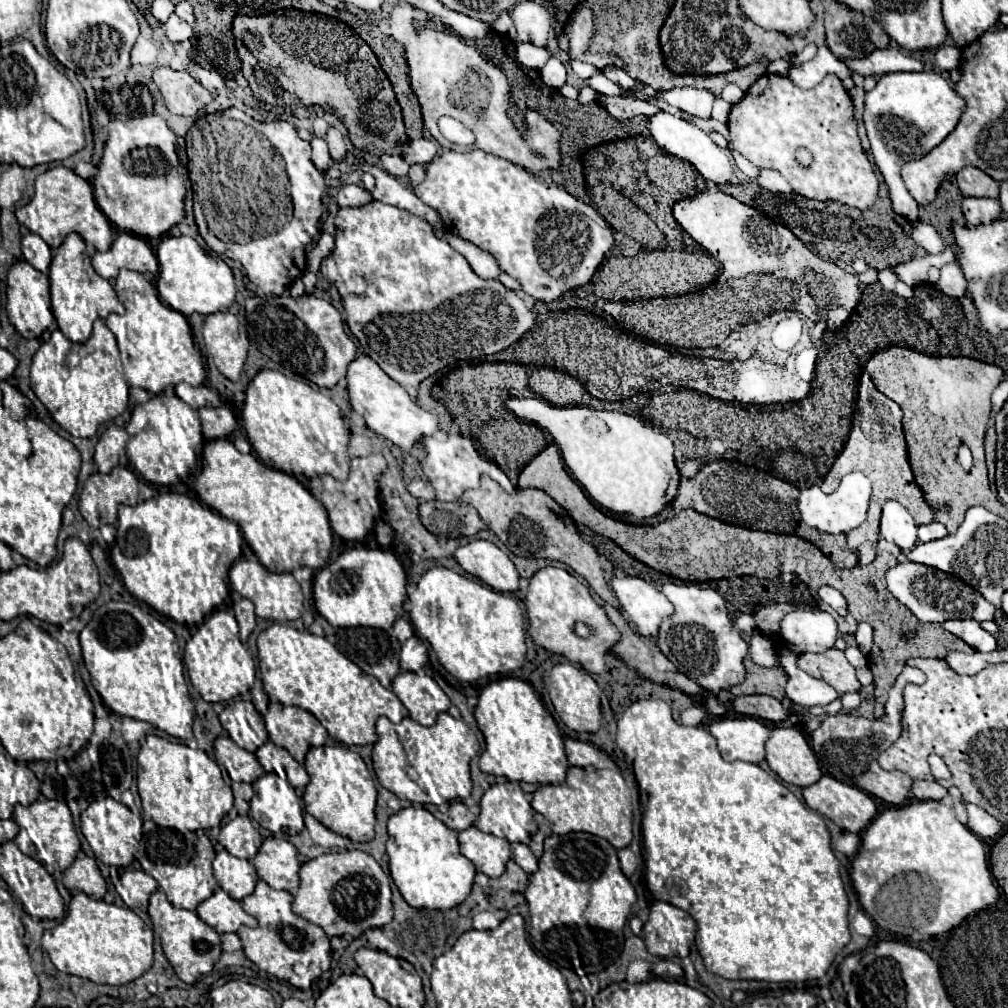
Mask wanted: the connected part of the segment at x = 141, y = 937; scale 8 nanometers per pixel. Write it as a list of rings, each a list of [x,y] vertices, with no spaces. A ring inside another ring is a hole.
[[[82,892],[72,896],[68,916],[42,936],[42,948],[60,972],[110,986],[128,984],[152,968],[152,942],[152,928],[130,908],[120,908],[104,900],[90,900]]]

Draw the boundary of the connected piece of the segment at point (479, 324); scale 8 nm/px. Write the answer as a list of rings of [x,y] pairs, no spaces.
[[[372,200],[370,204],[360,206],[360,208],[342,208],[342,210],[338,210],[334,224],[336,224],[334,254],[330,252],[324,258],[324,262],[320,266],[320,272],[330,284],[336,286],[336,290],[338,290],[338,294],[342,298],[342,306],[346,308],[346,324],[348,324],[350,332],[358,338],[360,350],[366,356],[370,356],[392,380],[396,380],[402,386],[416,386],[418,388],[418,384],[424,378],[440,372],[442,368],[446,368],[448,364],[454,364],[456,360],[472,360],[472,358],[496,354],[496,352],[508,348],[510,344],[514,344],[522,334],[526,334],[536,324],[536,314],[524,304],[524,300],[514,290],[506,288],[500,280],[482,280],[480,276],[476,276],[474,270],[470,268],[470,264],[466,262],[466,258],[460,252],[456,252],[454,248],[450,248],[450,244],[446,244],[446,240],[438,238],[434,234],[432,226],[426,224],[426,220],[422,220],[420,216],[414,216],[412,212],[406,212],[402,208],[388,206],[388,204]]]

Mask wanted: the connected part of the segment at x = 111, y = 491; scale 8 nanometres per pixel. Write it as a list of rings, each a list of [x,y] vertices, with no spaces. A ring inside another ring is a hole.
[[[116,466],[110,474],[92,474],[86,480],[86,486],[80,494],[80,514],[92,528],[100,528],[104,524],[116,524],[118,504],[138,504],[138,478],[126,466]]]

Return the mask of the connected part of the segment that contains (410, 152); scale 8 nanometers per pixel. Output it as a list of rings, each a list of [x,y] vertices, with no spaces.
[[[418,138],[418,140],[410,140],[404,144],[402,156],[406,158],[406,162],[410,164],[428,164],[432,162],[432,158],[438,154],[438,146],[434,140],[428,138]]]

